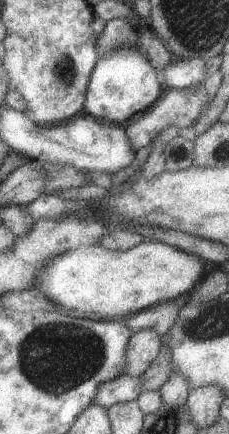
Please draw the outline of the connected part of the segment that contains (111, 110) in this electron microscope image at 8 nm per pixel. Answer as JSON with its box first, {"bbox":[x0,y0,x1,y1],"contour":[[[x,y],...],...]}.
{"bbox":[84,45,164,124],"contour":[[[122,45],[107,56],[101,57],[88,84],[84,111],[102,118],[103,121],[121,124],[127,122],[137,112],[147,110],[164,92],[161,91],[159,72],[151,66],[143,50],[130,45]]]}

